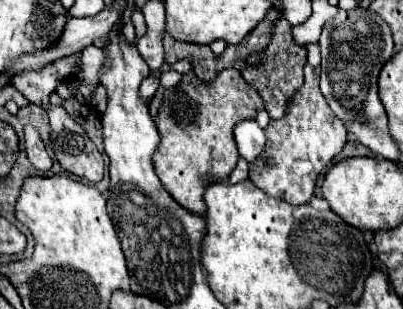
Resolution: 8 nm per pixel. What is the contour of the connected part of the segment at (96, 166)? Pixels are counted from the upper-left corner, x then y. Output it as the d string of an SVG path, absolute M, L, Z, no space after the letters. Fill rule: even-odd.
M86 139L86 148L83 155L63 155L61 149L57 149L57 159L61 167L69 173L75 173L81 179L87 181L101 181L103 179L103 155L97 151L95 143Z

